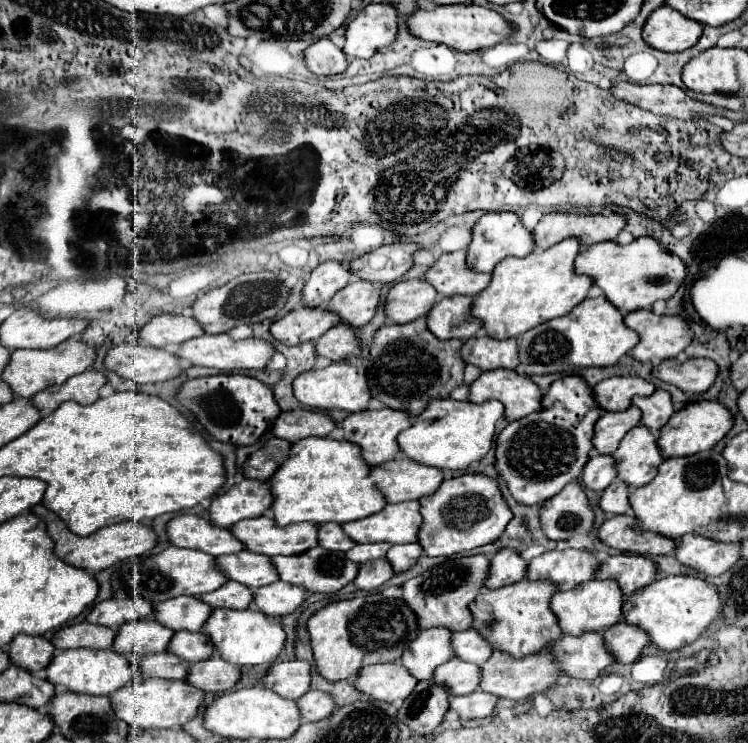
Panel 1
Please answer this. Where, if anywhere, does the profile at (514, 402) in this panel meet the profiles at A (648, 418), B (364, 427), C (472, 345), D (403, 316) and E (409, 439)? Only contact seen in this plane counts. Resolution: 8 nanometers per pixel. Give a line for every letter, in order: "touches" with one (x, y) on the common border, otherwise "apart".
A: apart
B: apart
C: touches (508, 368)
D: apart
E: touches (491, 399)

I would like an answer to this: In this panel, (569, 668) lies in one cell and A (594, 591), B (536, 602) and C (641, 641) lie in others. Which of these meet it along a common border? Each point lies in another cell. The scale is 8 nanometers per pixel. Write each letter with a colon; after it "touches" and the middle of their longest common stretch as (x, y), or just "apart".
A: touches (582, 633)
B: touches (557, 639)
C: touches (608, 648)

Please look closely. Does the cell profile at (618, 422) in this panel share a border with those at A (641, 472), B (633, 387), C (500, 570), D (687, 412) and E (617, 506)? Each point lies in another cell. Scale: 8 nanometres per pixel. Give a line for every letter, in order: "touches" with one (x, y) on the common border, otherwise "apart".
A: touches (624, 436)
B: touches (616, 411)
C: apart
D: apart
E: apart

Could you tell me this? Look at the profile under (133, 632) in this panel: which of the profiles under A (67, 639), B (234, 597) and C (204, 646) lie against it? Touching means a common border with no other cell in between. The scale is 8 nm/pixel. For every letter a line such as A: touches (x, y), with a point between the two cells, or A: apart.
A: touches (114, 639)
B: apart
C: touches (170, 641)

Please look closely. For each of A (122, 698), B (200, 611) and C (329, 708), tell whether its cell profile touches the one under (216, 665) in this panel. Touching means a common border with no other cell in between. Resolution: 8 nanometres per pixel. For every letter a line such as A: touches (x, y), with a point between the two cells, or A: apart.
A: touches (195, 686)
B: apart
C: apart

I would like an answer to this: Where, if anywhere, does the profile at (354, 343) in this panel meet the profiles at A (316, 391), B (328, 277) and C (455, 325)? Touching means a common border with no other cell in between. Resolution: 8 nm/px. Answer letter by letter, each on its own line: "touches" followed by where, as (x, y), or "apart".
A: touches (340, 361)
B: apart
C: apart

